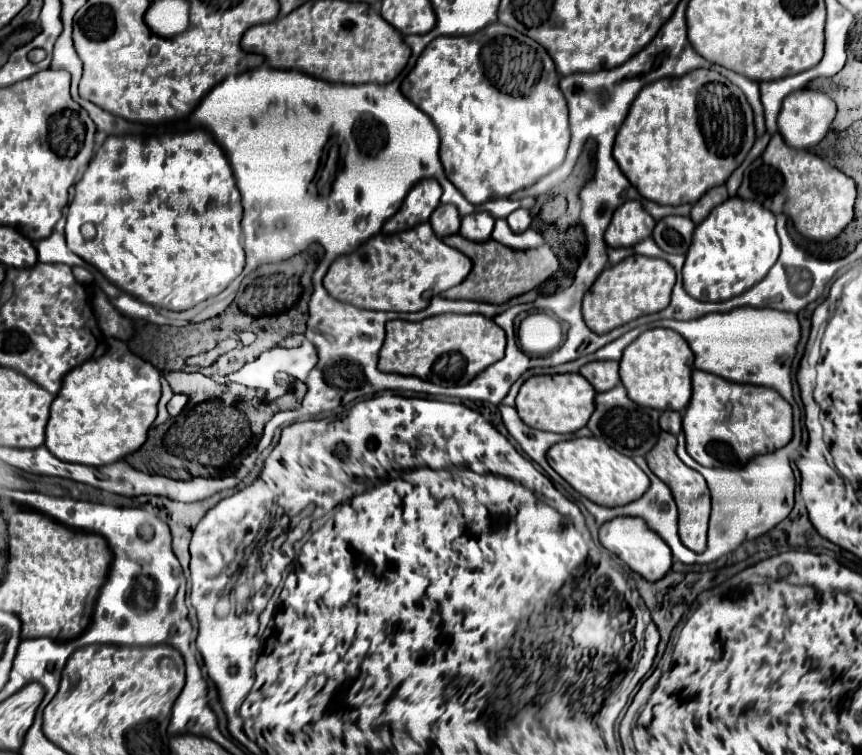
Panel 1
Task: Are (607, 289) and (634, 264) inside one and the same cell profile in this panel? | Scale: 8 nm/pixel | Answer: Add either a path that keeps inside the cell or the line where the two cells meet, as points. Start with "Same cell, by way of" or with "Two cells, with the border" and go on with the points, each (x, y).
Same cell, by way of (615, 272)

